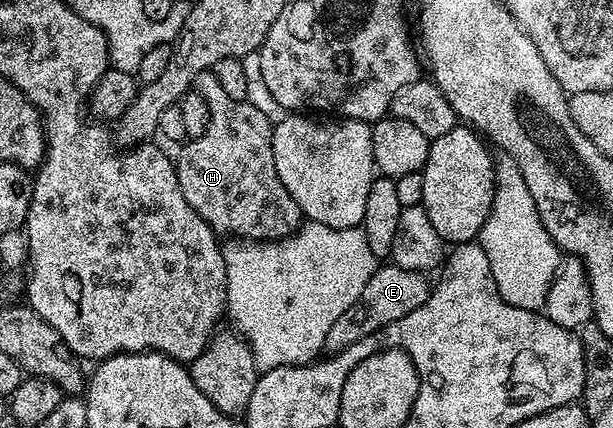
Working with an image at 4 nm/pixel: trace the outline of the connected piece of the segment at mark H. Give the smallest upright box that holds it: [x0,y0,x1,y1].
[174,70,302,241]

